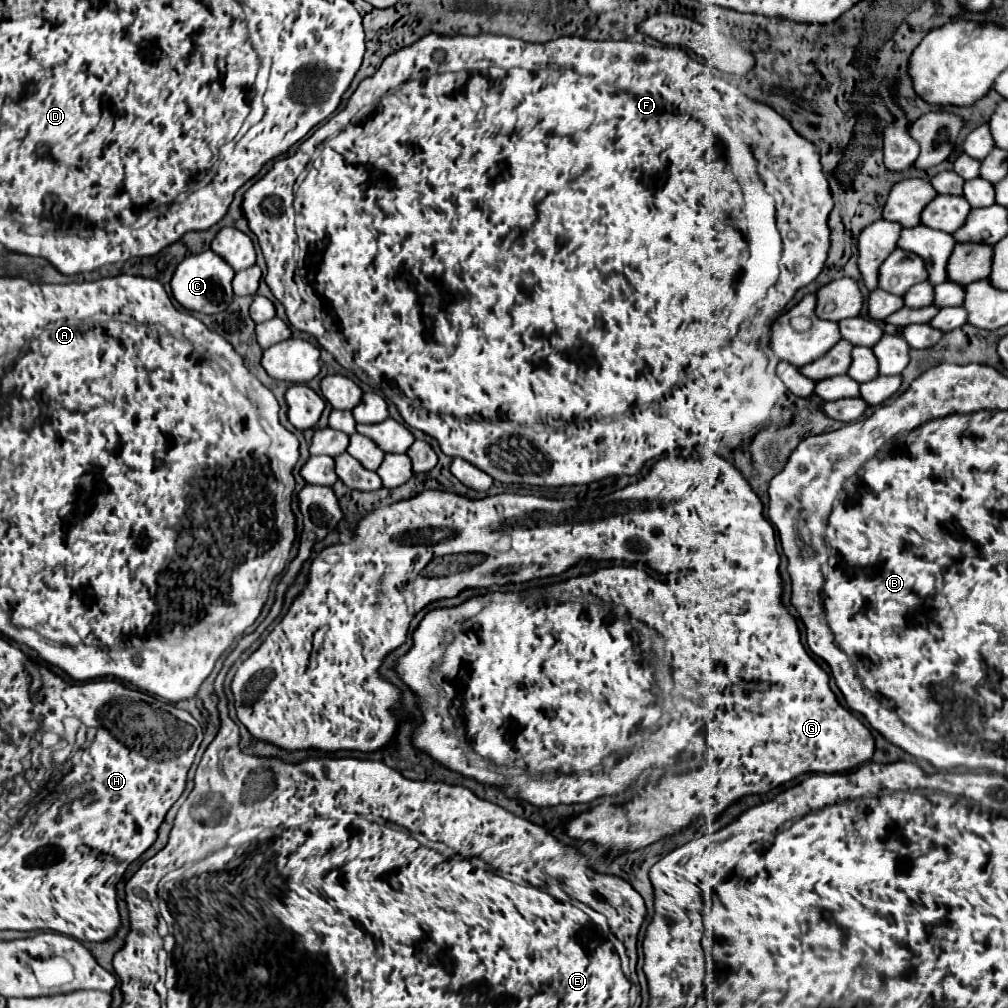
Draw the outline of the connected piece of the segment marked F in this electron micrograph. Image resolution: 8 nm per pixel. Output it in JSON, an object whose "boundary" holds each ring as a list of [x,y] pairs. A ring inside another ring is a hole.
{"boundary":[[[428,33],[416,43],[388,55],[372,77],[360,81],[344,109],[318,127],[294,155],[274,159],[272,169],[246,191],[242,207],[268,265],[266,283],[286,307],[290,325],[314,335],[344,369],[388,397],[412,429],[434,437],[446,455],[466,459],[503,484],[586,485],[610,475],[638,475],[644,463],[652,459],[678,457],[706,463],[722,452],[724,439],[750,433],[770,417],[780,397],[780,385],[766,373],[768,357],[764,351],[770,336],[766,333],[796,291],[820,275],[830,249],[828,215],[834,209],[834,199],[820,167],[820,155],[816,153],[816,145],[798,135],[772,107],[746,97],[736,85],[678,47],[592,41],[572,35],[548,43],[528,43],[492,33],[478,33],[474,37]],[[734,135],[750,145],[752,155],[760,163],[758,173],[774,199],[774,221],[780,233],[778,281],[766,289],[764,297],[770,313],[764,313],[760,299],[744,317],[734,315],[734,303],[746,247],[742,227],[736,227],[736,213],[730,213],[726,189],[740,187],[728,157],[728,143]],[[308,285],[314,293],[312,301],[308,301]],[[502,421],[530,429],[548,429],[534,429],[538,439],[524,437],[532,447],[510,447],[504,431],[500,431]]]}

